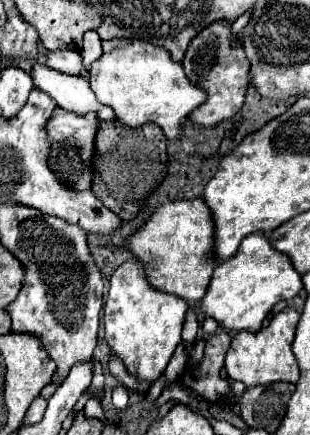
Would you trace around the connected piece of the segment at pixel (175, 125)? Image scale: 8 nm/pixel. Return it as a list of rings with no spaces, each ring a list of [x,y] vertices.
[[[145,40],[103,42],[103,56],[95,60],[89,70],[89,84],[97,100],[111,106],[125,126],[137,128],[145,122],[155,122],[173,142],[185,136],[185,120],[207,98],[207,92],[201,92],[201,88],[191,84],[191,80],[183,72],[183,66],[179,62],[173,62],[165,48]]]

